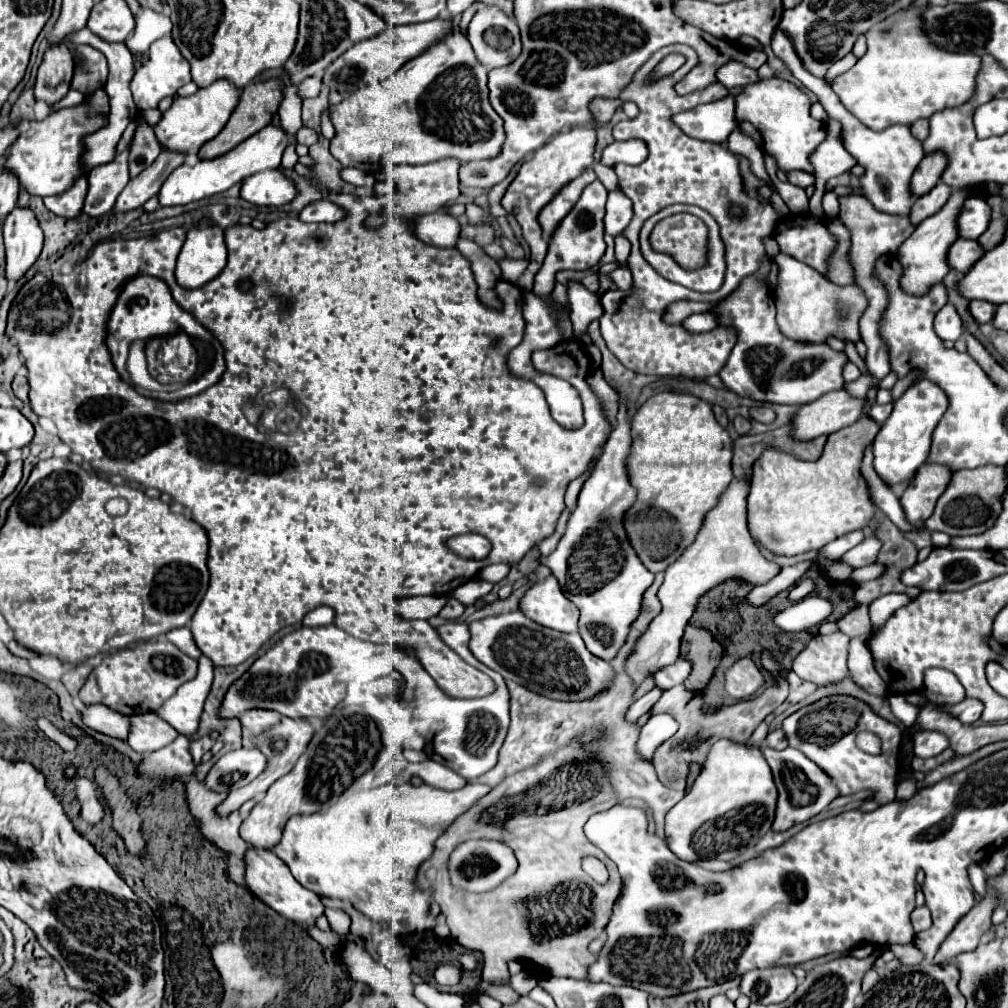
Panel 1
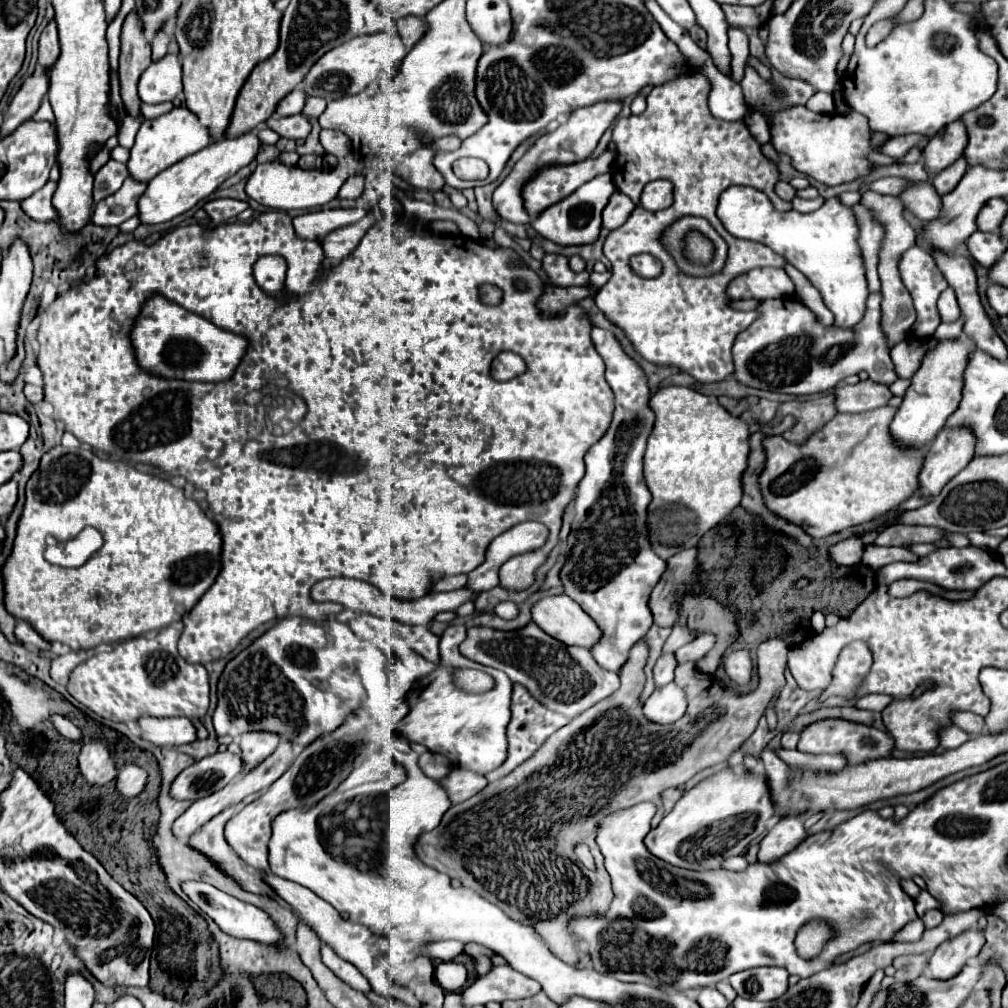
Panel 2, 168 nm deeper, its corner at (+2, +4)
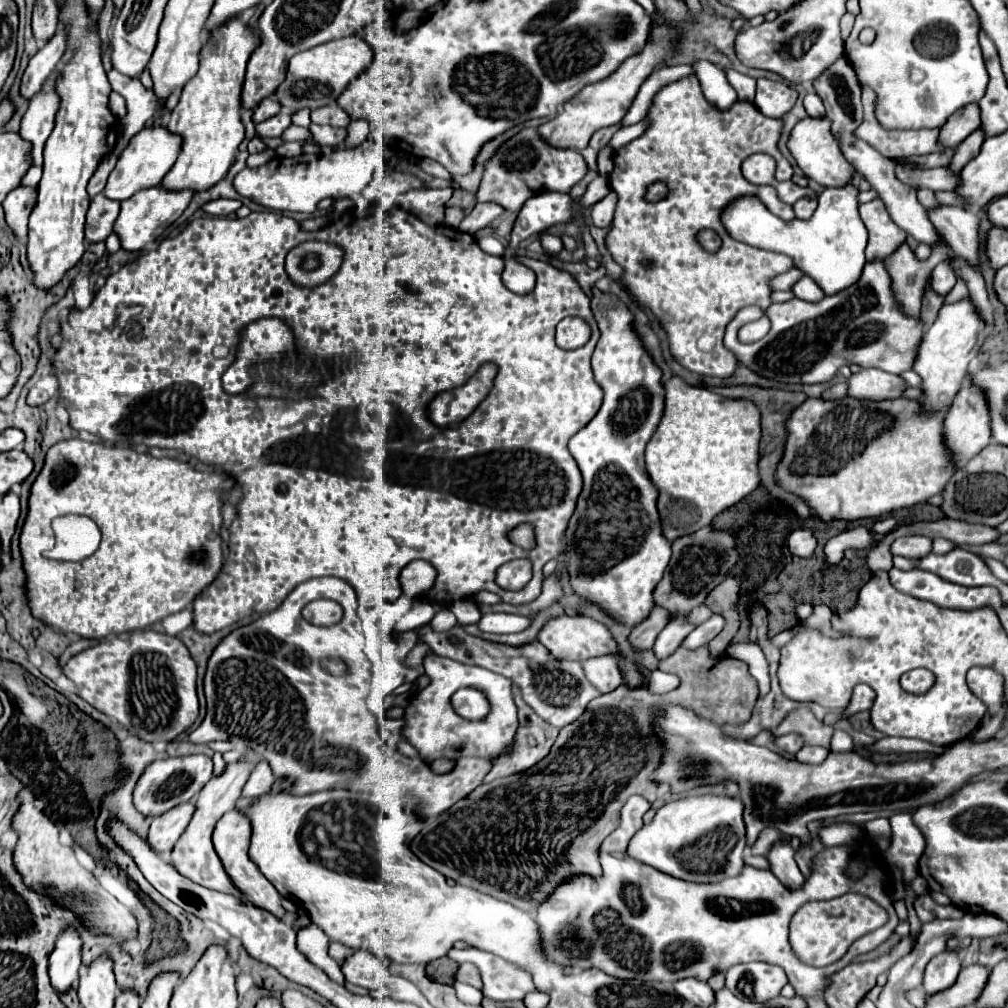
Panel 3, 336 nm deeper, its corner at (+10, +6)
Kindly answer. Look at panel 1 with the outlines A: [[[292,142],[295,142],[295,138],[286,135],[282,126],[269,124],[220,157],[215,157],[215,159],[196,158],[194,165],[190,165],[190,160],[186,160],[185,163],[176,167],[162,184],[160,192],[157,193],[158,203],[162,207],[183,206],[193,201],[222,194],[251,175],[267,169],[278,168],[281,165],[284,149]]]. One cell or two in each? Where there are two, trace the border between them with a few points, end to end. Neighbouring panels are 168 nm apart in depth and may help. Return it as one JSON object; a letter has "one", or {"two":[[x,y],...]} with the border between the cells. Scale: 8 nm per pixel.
{"A":"one"}

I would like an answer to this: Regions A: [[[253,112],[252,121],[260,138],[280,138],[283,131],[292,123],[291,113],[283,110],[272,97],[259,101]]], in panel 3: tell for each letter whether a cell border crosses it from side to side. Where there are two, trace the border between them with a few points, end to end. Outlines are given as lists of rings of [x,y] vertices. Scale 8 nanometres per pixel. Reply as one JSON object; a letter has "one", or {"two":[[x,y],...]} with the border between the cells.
{"A":{"two":[[282,109],[268,118],[255,125]]}}

